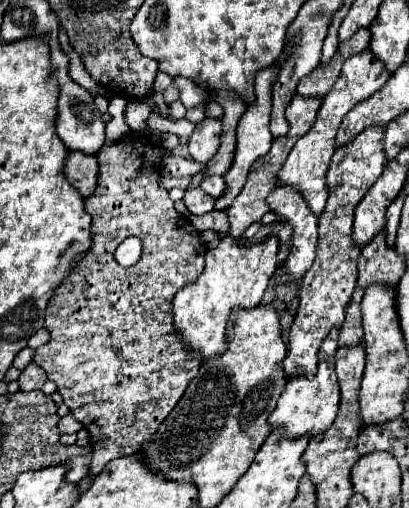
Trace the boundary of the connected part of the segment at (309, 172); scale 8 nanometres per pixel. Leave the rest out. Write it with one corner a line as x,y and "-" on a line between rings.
363,51
359,55
353,55
351,59
347,59
343,63
343,69
341,69
341,75
339,79
335,81
335,85
331,87
331,91
323,97
321,101
321,107
317,111
317,119
311,127
311,131
307,131
297,143
295,147
291,149
287,161
283,163
283,167
279,169
279,175
277,175
277,185
279,187
293,187
297,189
307,207
311,207
313,215
321,215
323,213
323,207
325,207
325,201
327,201
327,183
325,183
325,173
327,173
327,167
329,167
329,161
331,161
331,155
335,153
335,135
337,135
337,129
343,121
343,117
357,105
361,103
363,99
371,97
375,91
379,91
379,87
385,85
385,81
389,79
389,71
383,67
381,61
377,61
369,51

